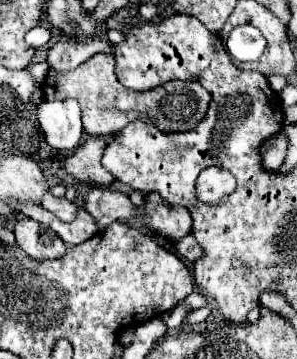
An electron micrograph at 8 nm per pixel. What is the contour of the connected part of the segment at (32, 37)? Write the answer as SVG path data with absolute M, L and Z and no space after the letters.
M36 26L36 28L32 28L32 30L26 34L26 42L28 42L30 46L34 46L34 48L44 46L48 40L50 40L50 30L44 28L44 26Z

